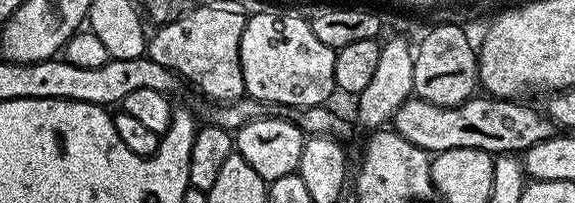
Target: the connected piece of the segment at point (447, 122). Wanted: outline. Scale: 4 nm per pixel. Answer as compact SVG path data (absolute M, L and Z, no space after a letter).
M475 94L470 99L464 101L462 104L458 104L455 108L448 108L445 104L433 104L431 100L420 100L417 98L411 98L404 101L400 106L400 110L396 110L392 121L393 131L400 133L404 138L408 138L408 142L412 142L412 146L420 146L420 150L431 154L437 154L444 150L484 150L491 154L525 154L532 146L536 146L536 142L544 142L548 138L552 138L556 134L556 125L549 116L546 115L545 111L539 110L538 112L534 108L529 108L526 102L519 102L517 99L504 100L501 98L491 98L486 94Z

